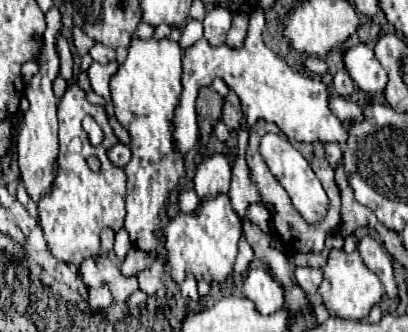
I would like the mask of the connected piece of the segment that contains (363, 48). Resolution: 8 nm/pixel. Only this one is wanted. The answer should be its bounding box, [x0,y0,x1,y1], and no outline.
[344,42,388,96]

